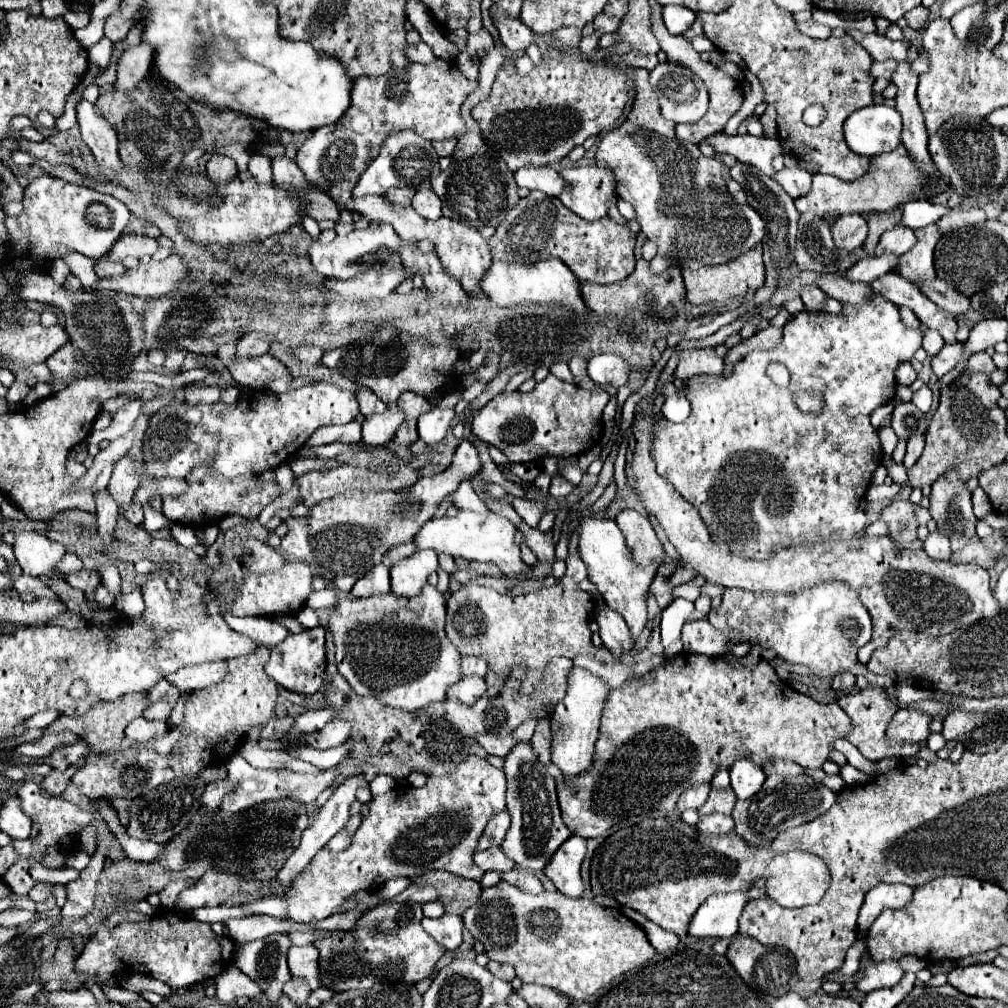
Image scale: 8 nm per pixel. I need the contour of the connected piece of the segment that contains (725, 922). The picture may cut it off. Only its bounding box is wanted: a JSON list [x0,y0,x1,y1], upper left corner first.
[689,891,747,939]

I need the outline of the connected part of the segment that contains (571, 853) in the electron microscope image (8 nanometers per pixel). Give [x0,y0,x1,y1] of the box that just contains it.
[545,837,587,897]

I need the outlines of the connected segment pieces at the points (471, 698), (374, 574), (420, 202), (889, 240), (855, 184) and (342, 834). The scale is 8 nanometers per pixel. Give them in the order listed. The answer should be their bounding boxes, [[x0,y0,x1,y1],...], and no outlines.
[[447,675,487,705],[351,563,389,597],[413,189,441,219],[875,225,917,255],[794,145,949,217],[327,831,353,851]]

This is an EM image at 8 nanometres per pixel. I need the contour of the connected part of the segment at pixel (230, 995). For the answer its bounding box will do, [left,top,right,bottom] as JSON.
[215,967,261,1003]

